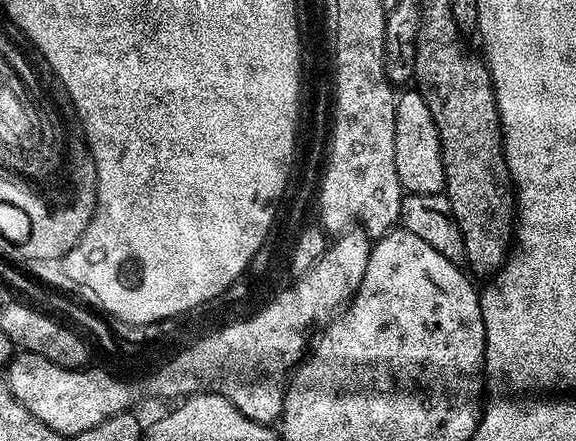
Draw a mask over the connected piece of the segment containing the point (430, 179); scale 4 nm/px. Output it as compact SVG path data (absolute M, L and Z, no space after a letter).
M415 90L400 93L397 96L397 109L395 110L395 170L399 170L399 182L406 193L435 194L445 191L445 171L441 157L441 139L439 130L435 126L435 118L431 118L431 110L427 102Z

